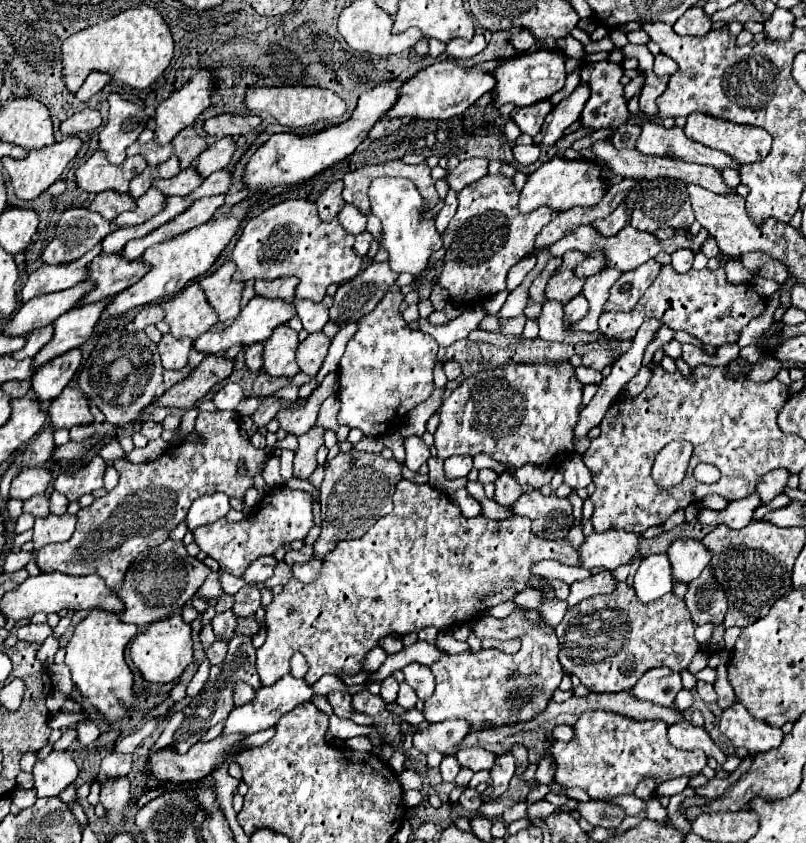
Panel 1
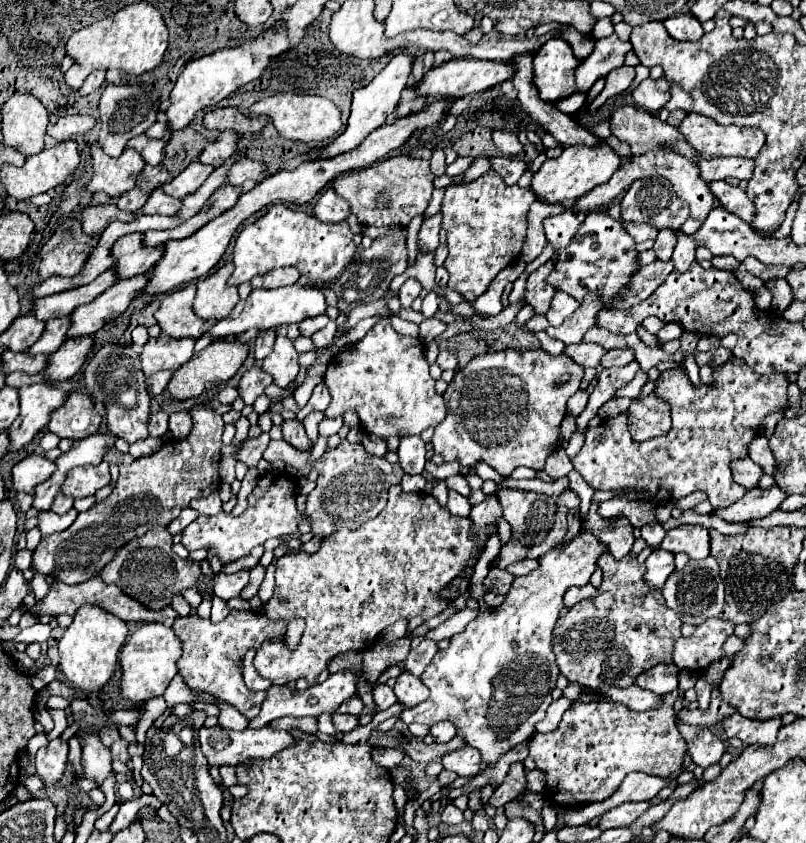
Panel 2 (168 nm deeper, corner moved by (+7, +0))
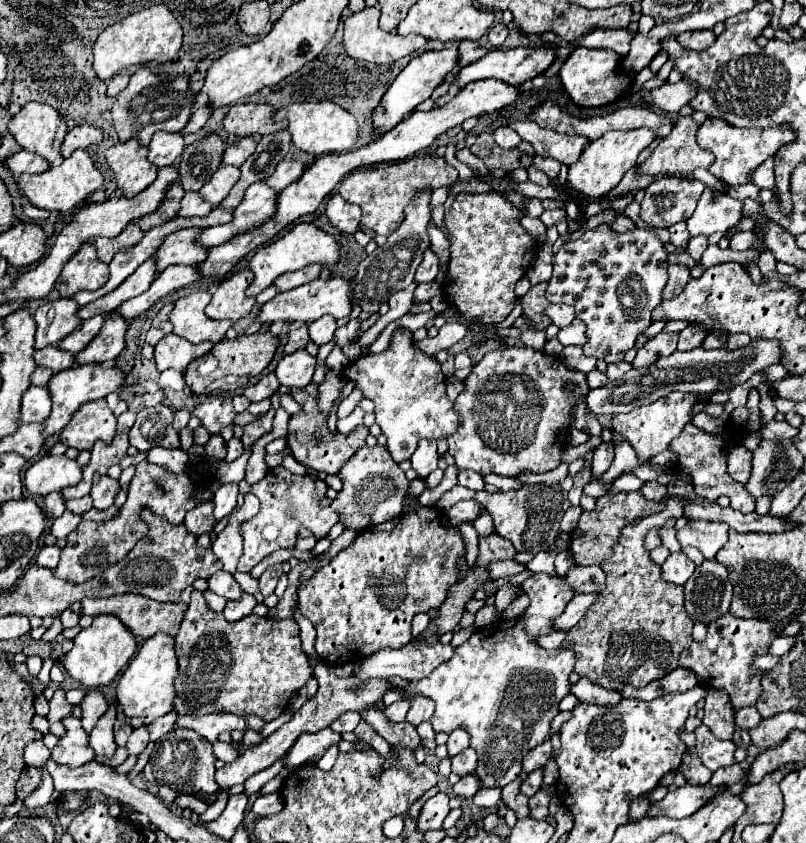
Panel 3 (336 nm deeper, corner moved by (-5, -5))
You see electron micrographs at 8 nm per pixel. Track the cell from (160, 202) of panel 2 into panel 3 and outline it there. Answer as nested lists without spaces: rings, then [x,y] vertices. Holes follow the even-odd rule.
[[[187,191],[181,207],[179,207],[179,217],[195,217],[195,215],[207,215],[213,209],[207,201],[203,201],[195,191]]]

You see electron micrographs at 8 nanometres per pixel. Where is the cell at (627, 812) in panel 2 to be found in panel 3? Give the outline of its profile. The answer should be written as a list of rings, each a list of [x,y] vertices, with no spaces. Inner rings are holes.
[[[685,785],[685,787],[679,787],[677,791],[669,791],[665,799],[651,803],[647,809],[647,815],[681,819],[695,813],[699,807],[703,807],[715,793],[717,793],[717,787],[713,785],[697,785],[697,787]]]

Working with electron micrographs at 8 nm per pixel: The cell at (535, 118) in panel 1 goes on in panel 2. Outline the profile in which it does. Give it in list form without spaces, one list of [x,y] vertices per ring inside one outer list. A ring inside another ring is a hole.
[[[573,93],[571,96],[555,102],[555,107],[567,115],[575,114],[584,105],[587,93]]]

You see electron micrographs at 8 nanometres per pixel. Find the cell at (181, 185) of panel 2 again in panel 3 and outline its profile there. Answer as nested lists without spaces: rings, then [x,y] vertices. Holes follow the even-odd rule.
[[[221,165],[213,175],[211,179],[207,181],[207,185],[203,185],[199,193],[199,197],[203,197],[207,203],[211,205],[217,205],[227,193],[229,189],[235,185],[235,181],[239,179],[239,169],[237,167],[227,167],[227,165]]]

